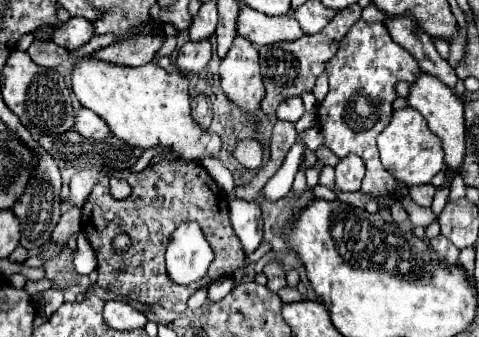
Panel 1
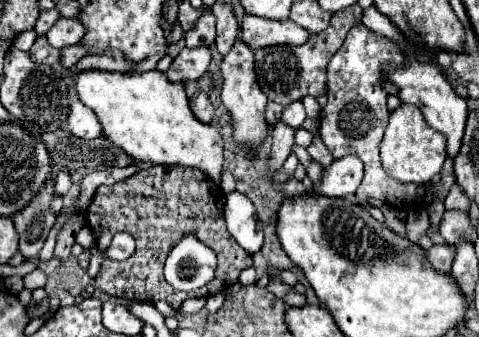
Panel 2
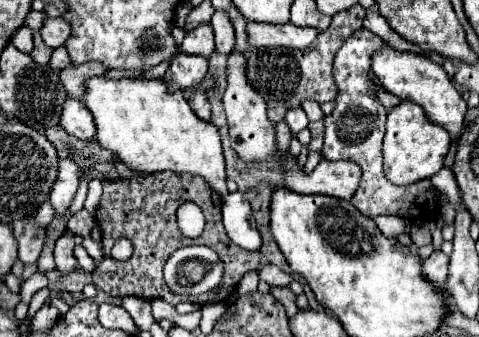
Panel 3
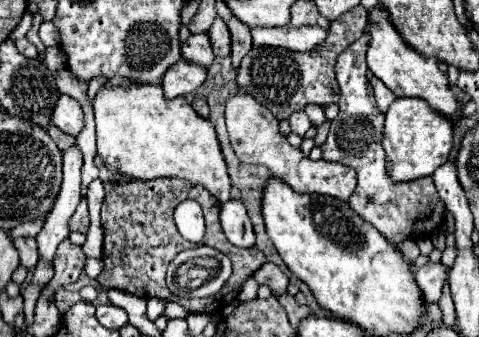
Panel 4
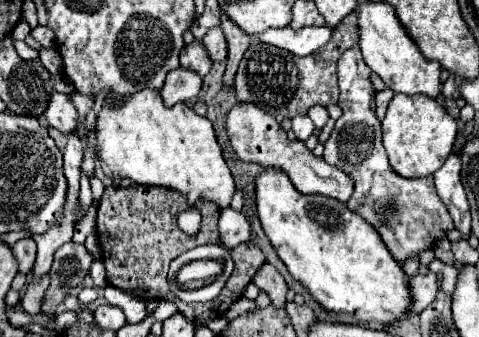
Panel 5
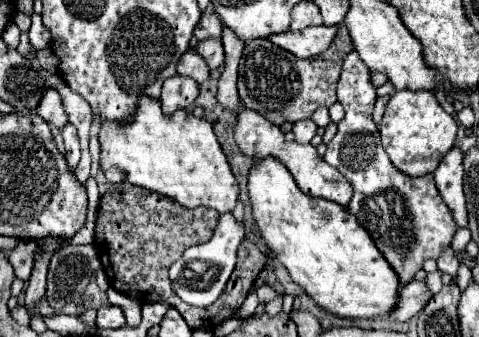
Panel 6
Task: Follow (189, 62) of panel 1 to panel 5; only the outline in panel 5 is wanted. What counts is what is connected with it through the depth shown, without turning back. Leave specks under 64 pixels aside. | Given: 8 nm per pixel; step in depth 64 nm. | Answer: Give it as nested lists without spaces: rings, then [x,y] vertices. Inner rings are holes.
[[[176,68],[176,70],[168,72],[160,94],[162,94],[164,104],[168,108],[172,108],[178,102],[188,102],[188,100],[196,98],[200,92],[200,86],[202,86],[202,78],[196,72]]]

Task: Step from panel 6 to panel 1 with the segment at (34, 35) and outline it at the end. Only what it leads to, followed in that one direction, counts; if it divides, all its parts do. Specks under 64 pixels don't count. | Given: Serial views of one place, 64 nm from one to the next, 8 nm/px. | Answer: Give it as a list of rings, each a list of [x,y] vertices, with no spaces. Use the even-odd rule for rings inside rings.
[[[70,18],[68,22],[64,22],[64,28],[52,30],[52,42],[66,50],[74,50],[74,48],[86,44],[92,38],[92,34],[94,32],[92,32],[90,20]]]

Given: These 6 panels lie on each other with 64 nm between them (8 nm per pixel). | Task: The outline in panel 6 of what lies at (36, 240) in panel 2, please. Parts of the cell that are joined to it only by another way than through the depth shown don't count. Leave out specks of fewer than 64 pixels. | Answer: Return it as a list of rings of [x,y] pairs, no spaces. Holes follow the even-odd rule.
[[[18,242],[18,246],[8,252],[8,260],[14,268],[14,274],[18,280],[26,282],[28,276],[32,274],[34,268],[34,260],[32,260],[32,252],[36,248],[36,242]]]

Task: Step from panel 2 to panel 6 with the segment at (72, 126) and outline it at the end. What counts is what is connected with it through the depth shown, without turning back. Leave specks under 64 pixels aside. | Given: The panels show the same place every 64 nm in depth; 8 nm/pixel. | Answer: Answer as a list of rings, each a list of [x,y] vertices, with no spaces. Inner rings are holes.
[[[46,90],[38,108],[36,108],[36,114],[42,116],[48,124],[56,126],[56,128],[62,128],[66,122],[68,122],[68,116],[62,108],[62,100],[60,100],[60,94],[56,90]]]

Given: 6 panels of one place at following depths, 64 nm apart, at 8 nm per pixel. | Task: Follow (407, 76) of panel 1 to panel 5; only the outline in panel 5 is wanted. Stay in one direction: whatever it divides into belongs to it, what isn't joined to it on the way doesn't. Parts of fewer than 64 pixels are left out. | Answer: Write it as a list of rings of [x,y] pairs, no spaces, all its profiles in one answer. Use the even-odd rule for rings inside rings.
[[[352,46],[338,60],[338,86],[342,116],[324,144],[324,160],[334,164],[354,180],[354,194],[348,200],[348,208],[362,216],[382,238],[388,252],[398,264],[426,250],[432,250],[440,240],[454,230],[452,218],[436,194],[434,178],[404,178],[392,170],[388,164],[386,150],[382,146],[382,128],[374,114],[374,86],[368,74],[368,66],[362,60],[360,48]]]

